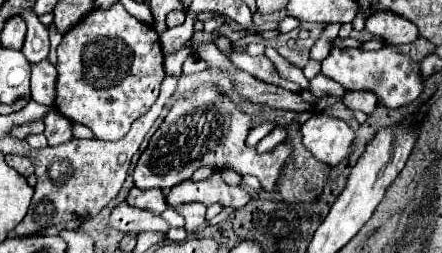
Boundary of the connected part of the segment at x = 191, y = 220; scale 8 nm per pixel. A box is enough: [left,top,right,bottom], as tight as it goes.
[176,201,206,231]

